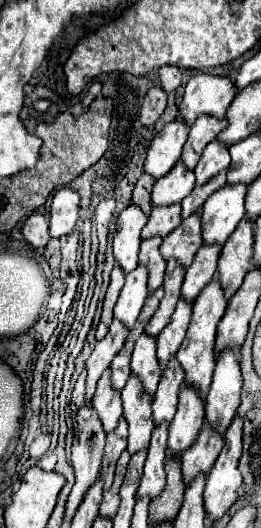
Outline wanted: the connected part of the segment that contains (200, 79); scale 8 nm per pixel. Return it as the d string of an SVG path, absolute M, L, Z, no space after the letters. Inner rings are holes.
M197 73L185 85L179 115L187 123L193 123L199 115L225 117L225 111L235 95L237 87L229 77Z

